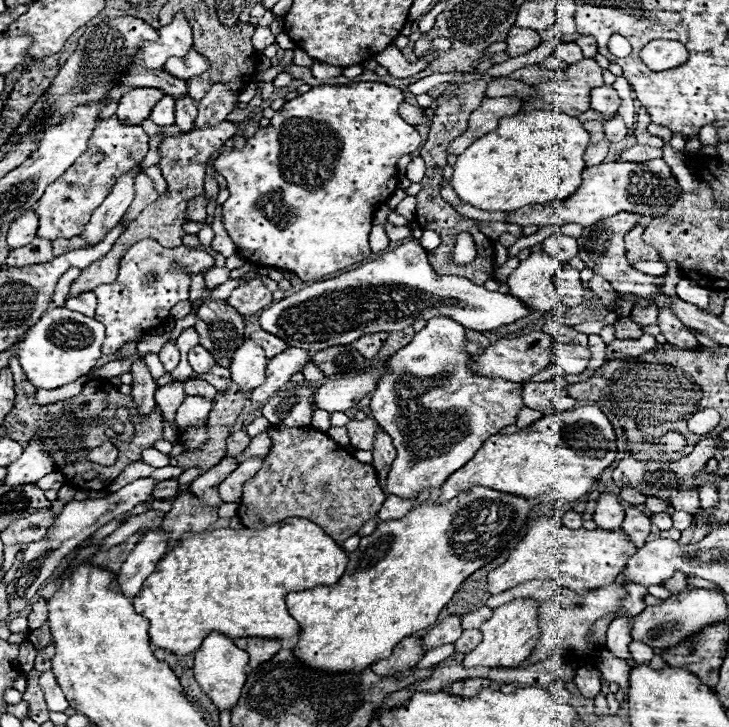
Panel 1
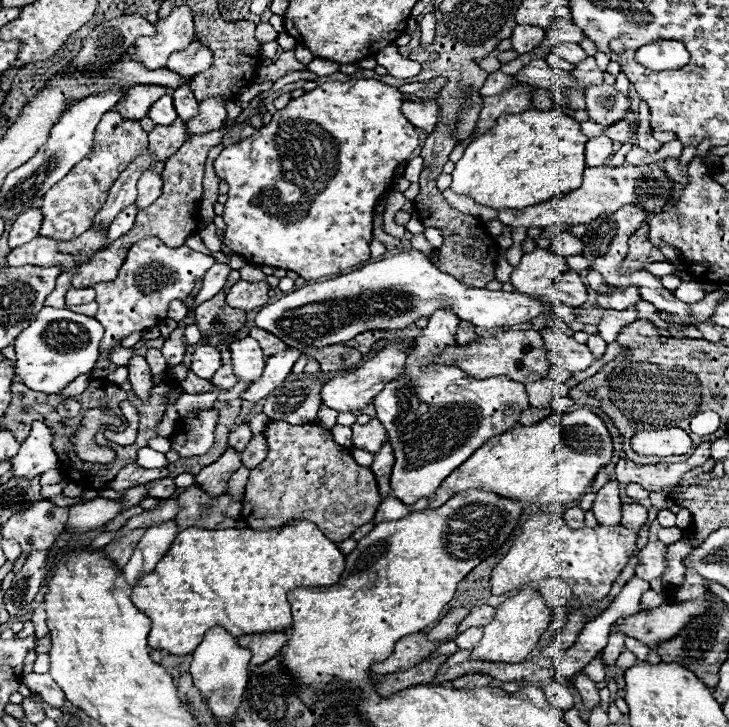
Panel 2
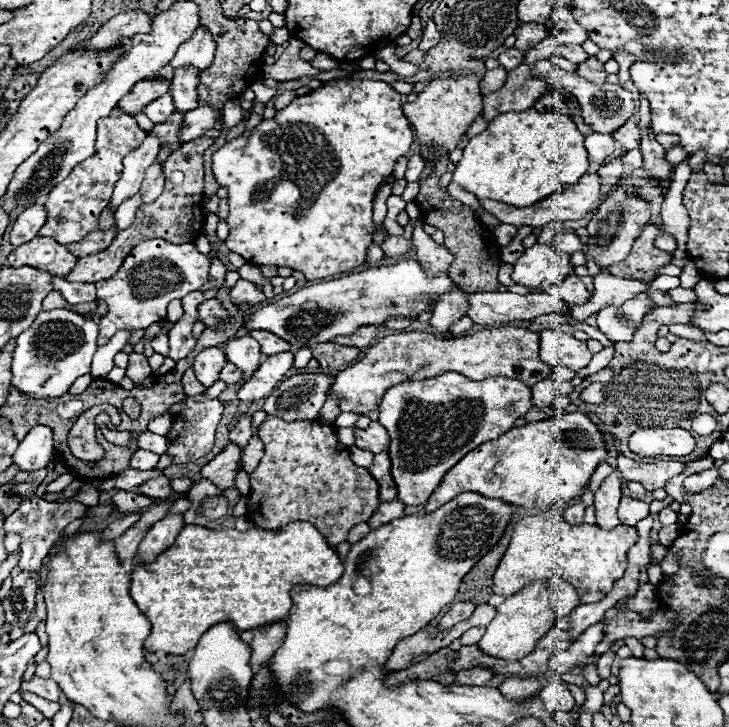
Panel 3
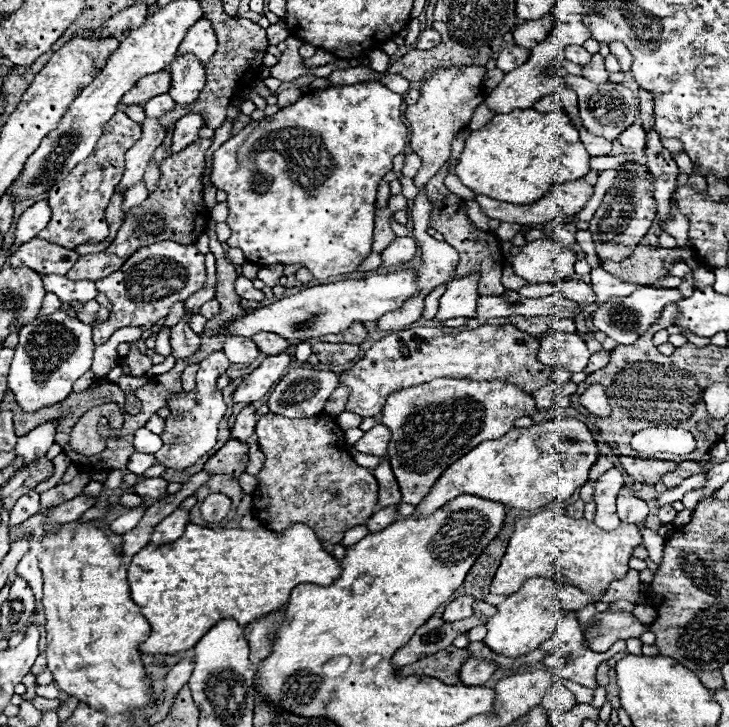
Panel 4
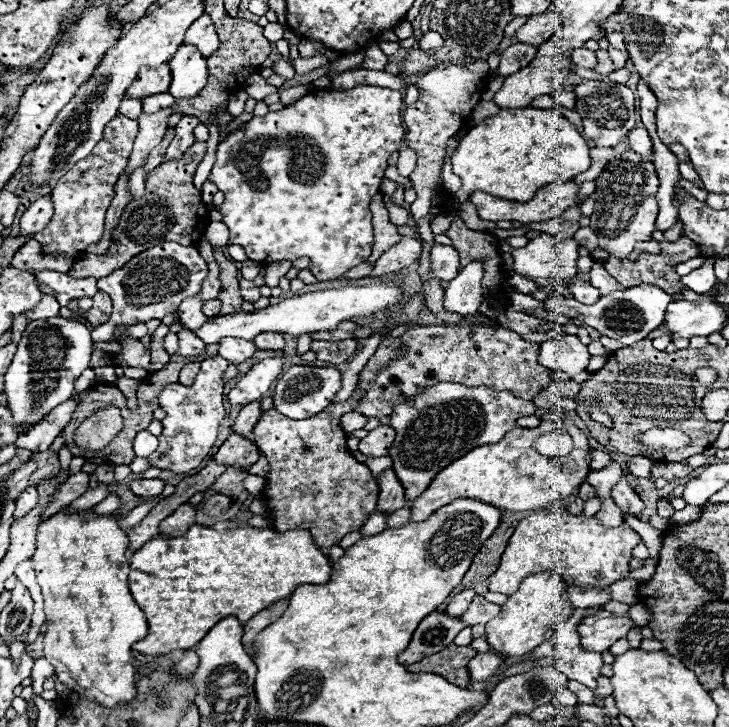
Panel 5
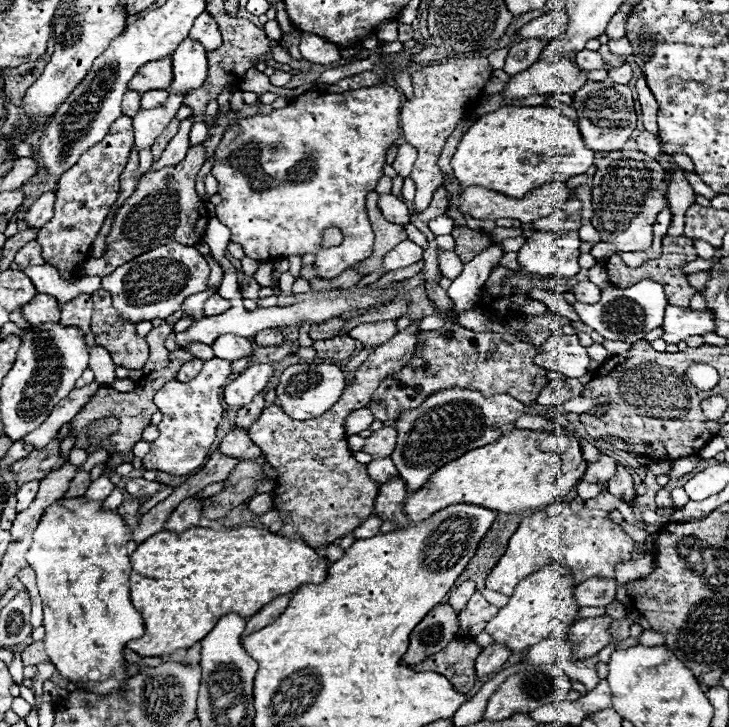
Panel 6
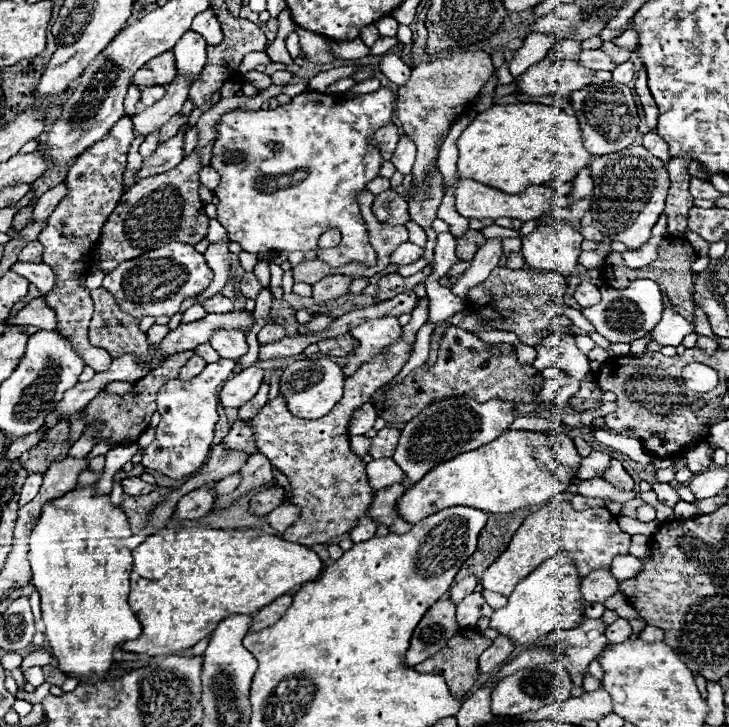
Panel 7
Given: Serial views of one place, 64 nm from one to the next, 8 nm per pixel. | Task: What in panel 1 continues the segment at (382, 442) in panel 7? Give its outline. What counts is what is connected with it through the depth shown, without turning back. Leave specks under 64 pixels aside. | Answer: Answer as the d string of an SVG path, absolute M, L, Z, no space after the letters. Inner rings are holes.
M366 418L366 420L352 420L350 424L346 424L348 428L348 436L350 436L350 446L354 446L356 450L372 450L374 448L374 438L376 432L380 430L380 424L376 424L376 420Z

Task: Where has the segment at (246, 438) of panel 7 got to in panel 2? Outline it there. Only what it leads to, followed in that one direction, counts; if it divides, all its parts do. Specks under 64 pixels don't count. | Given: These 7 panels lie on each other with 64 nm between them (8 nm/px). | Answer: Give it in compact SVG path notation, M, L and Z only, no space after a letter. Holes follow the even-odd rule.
M228 448L220 460L208 464L208 468L202 468L200 474L196 476L196 484L202 486L212 498L222 496L228 490L230 476L242 466L240 462L240 452Z

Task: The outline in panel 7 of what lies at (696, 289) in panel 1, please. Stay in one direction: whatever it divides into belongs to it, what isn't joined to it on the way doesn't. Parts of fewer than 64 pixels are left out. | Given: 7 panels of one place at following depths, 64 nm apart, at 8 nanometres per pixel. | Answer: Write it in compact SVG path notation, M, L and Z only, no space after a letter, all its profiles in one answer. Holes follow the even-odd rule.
M638 278L624 290L604 288L604 298L596 306L584 308L584 316L594 324L596 332L602 334L612 344L634 342L646 336L660 322L660 314L662 314L662 294L658 284L648 278Z

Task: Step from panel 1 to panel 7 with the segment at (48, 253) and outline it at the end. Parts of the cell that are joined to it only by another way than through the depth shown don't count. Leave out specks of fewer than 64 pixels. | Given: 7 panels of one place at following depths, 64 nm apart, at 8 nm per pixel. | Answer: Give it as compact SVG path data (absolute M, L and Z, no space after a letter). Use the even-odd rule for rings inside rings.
M30 242L18 256L18 260L24 262L42 262L42 244L40 242Z

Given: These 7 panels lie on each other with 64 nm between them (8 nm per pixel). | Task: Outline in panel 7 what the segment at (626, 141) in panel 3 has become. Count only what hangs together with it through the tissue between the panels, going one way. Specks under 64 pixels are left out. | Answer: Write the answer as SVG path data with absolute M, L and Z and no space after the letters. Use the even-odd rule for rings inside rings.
M648 132L642 136L642 146L652 152L656 158L660 158L662 162L670 162L670 152L668 152L668 144L656 134L656 132Z

